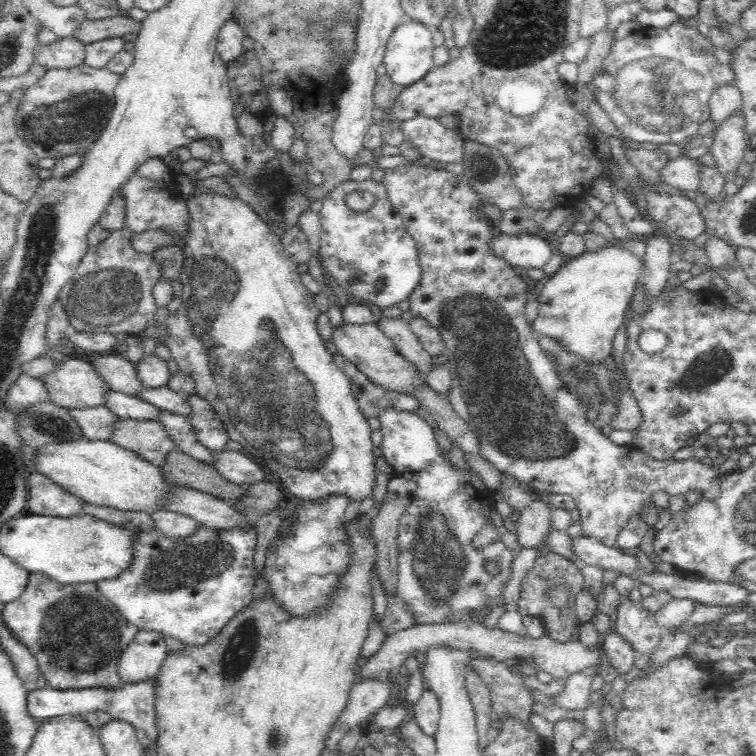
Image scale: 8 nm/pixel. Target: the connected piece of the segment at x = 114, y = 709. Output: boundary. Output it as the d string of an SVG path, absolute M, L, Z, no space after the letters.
M152 676L143 682L124 682L118 687L89 687L84 689L57 690L44 688L34 690L27 695L29 713L38 719L51 719L52 717L86 716L90 713L102 711L108 713L112 719L121 720L131 724L135 729L141 728L156 742L158 729L155 723L155 695L158 688L157 676Z

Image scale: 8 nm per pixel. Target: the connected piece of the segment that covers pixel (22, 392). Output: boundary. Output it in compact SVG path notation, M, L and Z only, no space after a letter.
M21 373L12 386L4 392L3 406L14 415L22 413L25 408L36 402L49 401L48 393L40 379Z

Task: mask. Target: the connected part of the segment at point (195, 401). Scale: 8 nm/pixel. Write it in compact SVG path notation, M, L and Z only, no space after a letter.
M194 393L184 396L191 408L188 418L196 441L212 454L227 449L230 435L209 403Z

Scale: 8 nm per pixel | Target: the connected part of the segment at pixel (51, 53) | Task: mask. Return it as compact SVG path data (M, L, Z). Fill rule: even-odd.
M63 38L54 44L41 46L36 56L36 63L48 69L68 69L85 64L86 53L83 42L74 38Z

